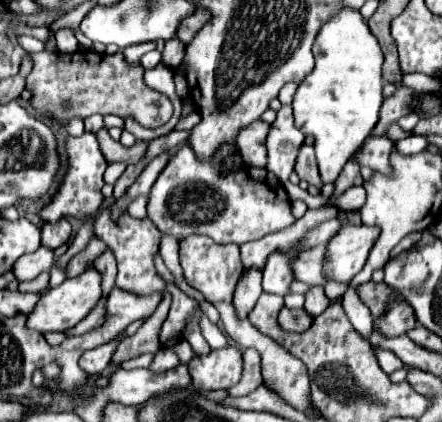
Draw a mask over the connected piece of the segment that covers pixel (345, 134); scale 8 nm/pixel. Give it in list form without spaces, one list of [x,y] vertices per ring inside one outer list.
[[[344,8],[324,24],[314,42],[316,66],[294,96],[292,108],[302,134],[316,138],[316,158],[324,184],[334,184],[352,154],[378,122],[382,104],[382,50],[360,12]]]

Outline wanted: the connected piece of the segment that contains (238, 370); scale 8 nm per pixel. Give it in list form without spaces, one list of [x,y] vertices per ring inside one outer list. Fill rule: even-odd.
[[[236,346],[212,350],[208,356],[196,356],[190,360],[188,370],[192,384],[198,390],[226,390],[240,382],[244,360]]]

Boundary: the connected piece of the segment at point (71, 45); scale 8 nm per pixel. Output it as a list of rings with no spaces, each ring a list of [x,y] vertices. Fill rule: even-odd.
[[[63,28],[55,33],[57,51],[60,53],[74,53],[78,51],[78,41],[75,32],[70,28]]]

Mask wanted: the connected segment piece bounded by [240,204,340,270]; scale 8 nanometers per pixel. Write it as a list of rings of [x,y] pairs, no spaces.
[[[324,204],[320,208],[314,208],[314,210],[308,210],[300,220],[296,220],[290,228],[282,230],[282,232],[274,232],[274,234],[266,234],[264,238],[260,240],[254,240],[254,242],[248,242],[248,244],[242,244],[240,246],[240,254],[242,254],[242,264],[244,268],[264,268],[266,264],[266,258],[276,252],[276,250],[286,250],[290,248],[292,244],[296,244],[312,226],[316,226],[318,222],[322,220],[330,220],[334,216],[338,216],[338,206],[334,204]]]

